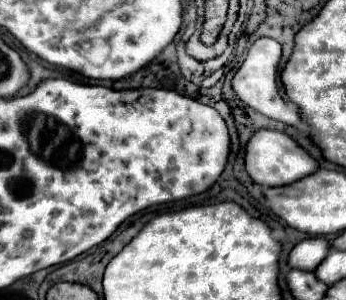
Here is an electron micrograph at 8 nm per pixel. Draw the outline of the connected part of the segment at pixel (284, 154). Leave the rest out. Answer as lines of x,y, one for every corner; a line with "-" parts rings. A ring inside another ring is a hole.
259,129
251,135
247,141
245,149
245,169
249,177
259,183
263,189
265,187
279,187
279,185
289,185
293,181
299,181
299,177
307,177
307,173
313,173
317,169
317,161
309,157
289,135
271,131
271,129

